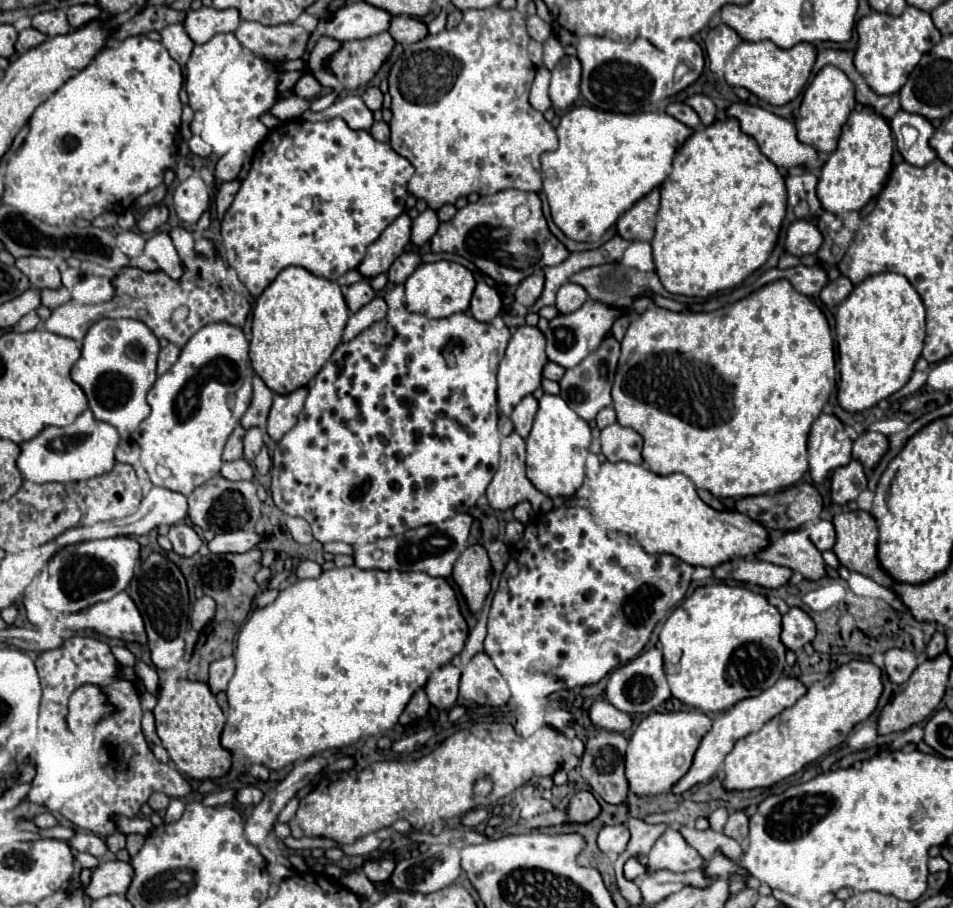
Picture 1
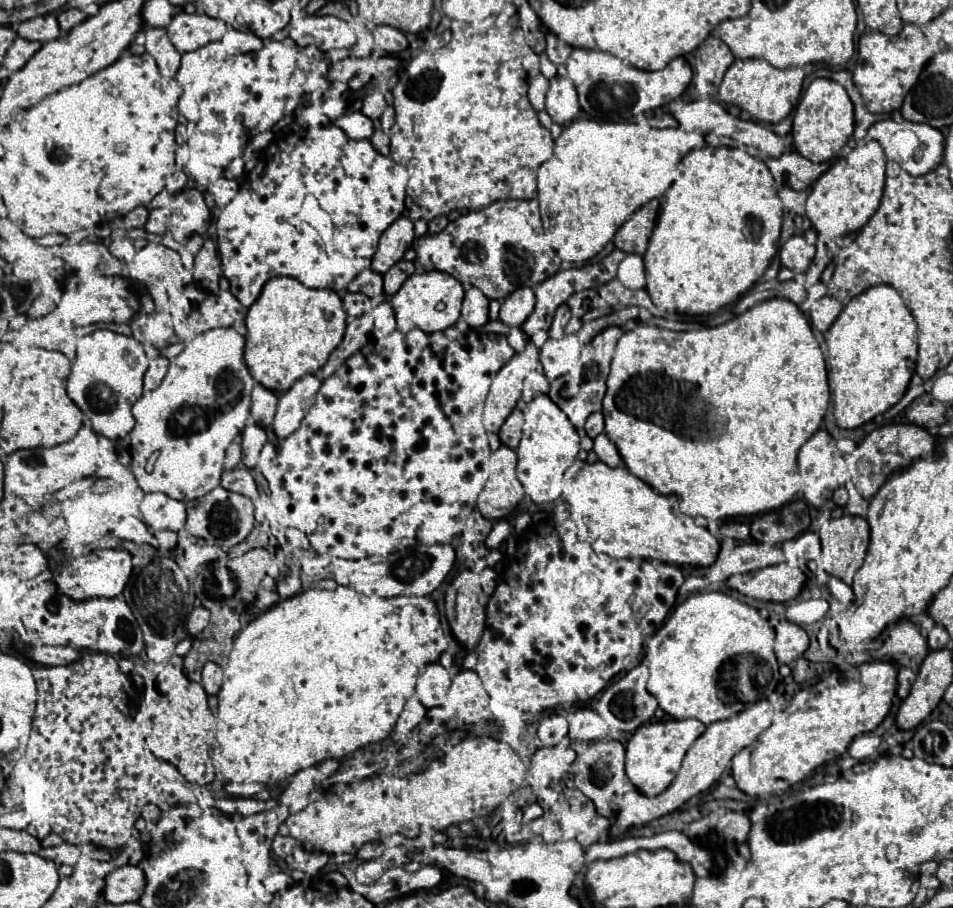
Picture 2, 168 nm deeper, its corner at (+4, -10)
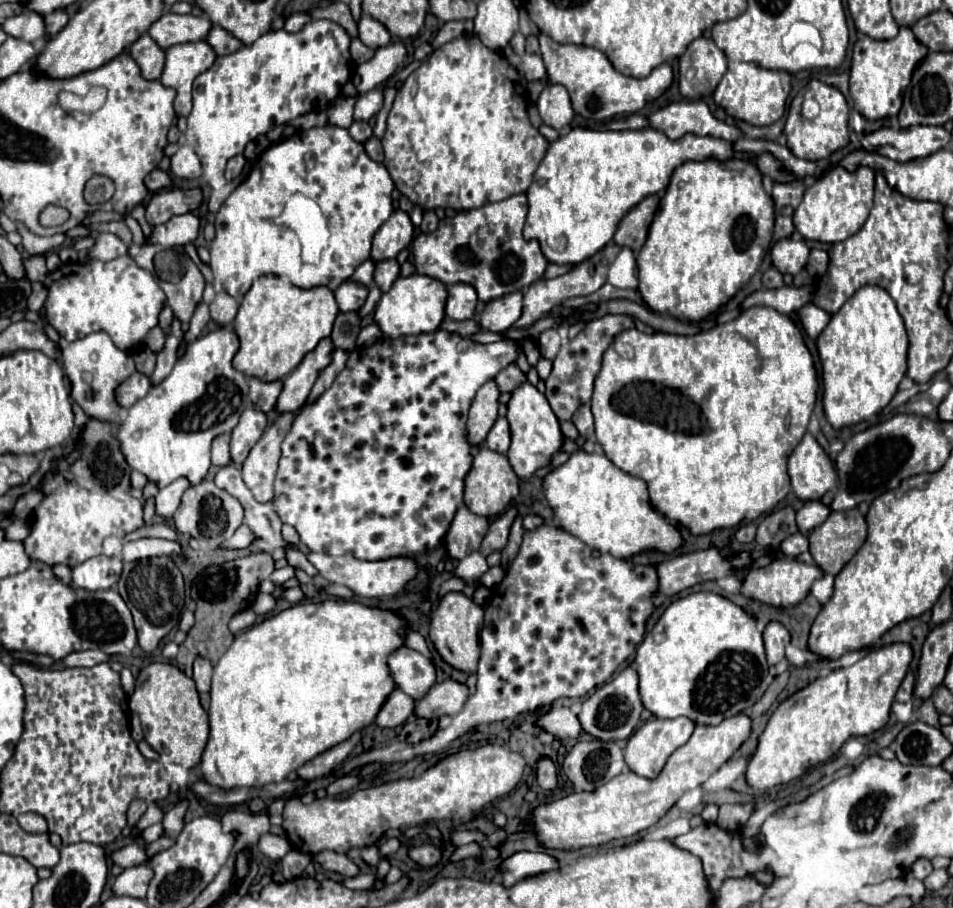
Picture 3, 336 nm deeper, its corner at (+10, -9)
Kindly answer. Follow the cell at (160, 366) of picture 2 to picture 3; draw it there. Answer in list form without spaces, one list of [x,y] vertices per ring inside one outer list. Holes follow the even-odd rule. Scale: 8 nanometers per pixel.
[[[135,372],[127,380],[123,380],[115,390],[115,400],[121,408],[131,408],[137,400],[141,400],[149,392],[149,378]]]

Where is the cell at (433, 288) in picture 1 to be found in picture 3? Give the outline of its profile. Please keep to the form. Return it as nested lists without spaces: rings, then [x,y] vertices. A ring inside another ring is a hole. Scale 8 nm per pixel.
[[[411,274],[407,278],[397,278],[389,292],[385,292],[375,306],[373,322],[381,328],[381,332],[387,338],[407,336],[407,334],[427,334],[435,332],[445,316],[445,300],[447,300],[447,288],[439,280]]]

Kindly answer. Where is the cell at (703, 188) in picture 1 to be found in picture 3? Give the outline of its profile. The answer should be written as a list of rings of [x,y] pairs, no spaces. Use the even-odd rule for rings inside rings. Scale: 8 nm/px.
[[[705,160],[685,162],[673,176],[661,198],[661,208],[651,224],[645,246],[637,256],[639,294],[649,310],[669,314],[679,320],[699,322],[727,304],[735,292],[759,270],[763,256],[771,248],[773,234],[773,200],[763,190],[761,172],[745,160]]]

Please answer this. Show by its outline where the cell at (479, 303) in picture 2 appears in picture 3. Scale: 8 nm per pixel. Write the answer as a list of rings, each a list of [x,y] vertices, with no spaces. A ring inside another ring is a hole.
[[[453,284],[447,288],[449,298],[445,304],[445,314],[453,320],[469,320],[475,314],[477,292],[469,284]]]

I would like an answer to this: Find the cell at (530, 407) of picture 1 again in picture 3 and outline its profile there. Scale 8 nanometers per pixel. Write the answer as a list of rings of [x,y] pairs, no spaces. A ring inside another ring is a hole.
[[[497,418],[497,422],[493,424],[493,428],[489,430],[487,438],[485,438],[485,446],[489,450],[495,450],[499,454],[507,454],[511,444],[511,432],[509,432],[509,422],[507,418]]]

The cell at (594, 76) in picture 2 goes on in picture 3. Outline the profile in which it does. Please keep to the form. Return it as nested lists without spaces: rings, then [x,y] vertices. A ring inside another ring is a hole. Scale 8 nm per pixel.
[[[539,34],[539,44],[549,84],[565,86],[571,96],[573,110],[587,120],[605,122],[613,116],[635,114],[647,102],[659,98],[673,82],[673,70],[669,64],[661,64],[647,78],[631,78],[619,74],[607,60],[607,56],[597,48],[587,48],[577,44],[555,44],[545,34]]]

